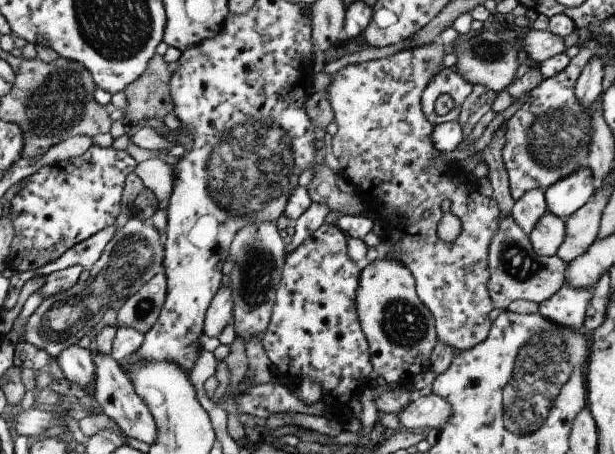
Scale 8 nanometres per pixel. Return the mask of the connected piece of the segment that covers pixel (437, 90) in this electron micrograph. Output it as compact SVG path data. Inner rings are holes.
M456 65L450 68L443 67L423 90L422 100L420 101L422 112L434 126L447 122L457 122L461 105L472 91L473 85L464 76L459 75L459 72L456 71ZM445 93L451 96L451 99L455 102L455 108L447 115L440 116L435 112L434 105L437 97L445 95Z

